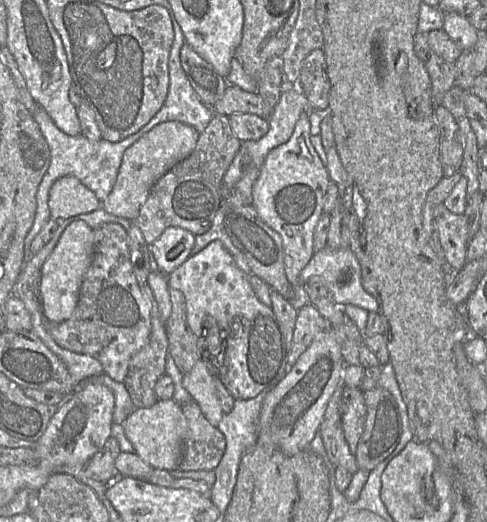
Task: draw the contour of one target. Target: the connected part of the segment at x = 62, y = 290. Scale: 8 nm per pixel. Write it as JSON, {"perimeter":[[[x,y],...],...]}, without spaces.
{"perimeter":[[[84,221],[72,222],[61,235],[57,245],[41,270],[39,298],[44,316],[51,322],[69,319],[78,303],[81,283],[90,266],[94,251],[94,230]]]}

